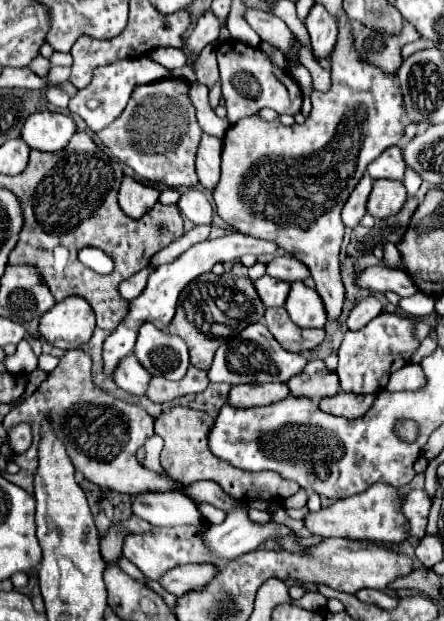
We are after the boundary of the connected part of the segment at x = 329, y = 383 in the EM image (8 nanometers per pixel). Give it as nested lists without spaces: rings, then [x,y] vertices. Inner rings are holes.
[[[312,360],[306,364],[304,372],[296,374],[288,380],[288,388],[292,396],[308,396],[314,402],[322,398],[336,396],[340,392],[340,380],[336,372],[330,372],[322,360]]]

